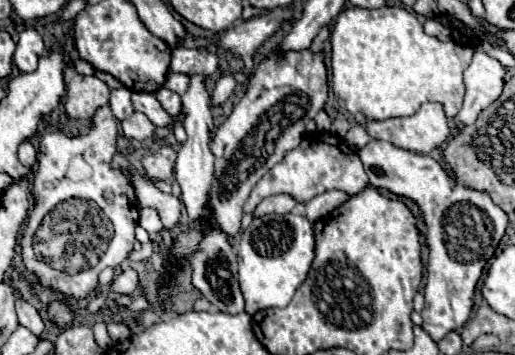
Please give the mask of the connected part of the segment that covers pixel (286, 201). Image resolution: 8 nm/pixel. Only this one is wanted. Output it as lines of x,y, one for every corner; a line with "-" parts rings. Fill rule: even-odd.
268,196
264,198
256,208
254,208
254,216
266,216
266,214
288,214
292,208
296,206
296,202
292,200
292,196

